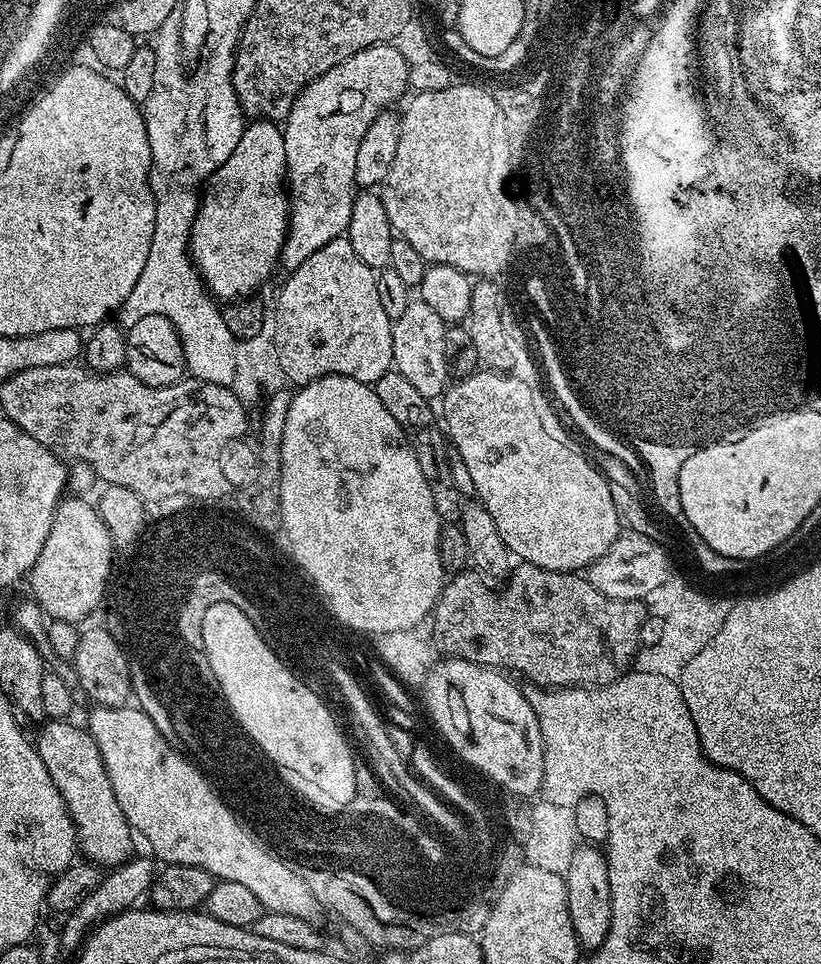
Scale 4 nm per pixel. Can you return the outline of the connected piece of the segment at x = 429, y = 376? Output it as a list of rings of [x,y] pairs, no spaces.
[[[413,299],[406,306],[402,318],[392,321],[392,362],[395,371],[407,378],[418,390],[418,394],[425,396],[432,402],[443,397],[449,387],[450,369],[446,358],[446,338],[444,329],[446,325],[438,314],[426,302],[420,299]]]

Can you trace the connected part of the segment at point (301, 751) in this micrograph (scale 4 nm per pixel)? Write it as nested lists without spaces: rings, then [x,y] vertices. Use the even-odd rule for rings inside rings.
[[[210,608],[202,618],[202,642],[208,655],[210,667],[218,680],[218,690],[229,712],[235,716],[240,727],[250,739],[260,740],[261,750],[278,766],[290,772],[300,772],[304,780],[312,780],[320,792],[328,792],[333,800],[344,803],[351,797],[352,760],[348,760],[348,752],[353,745],[344,737],[342,729],[336,725],[332,712],[320,701],[319,691],[309,691],[301,687],[299,678],[292,680],[276,660],[272,660],[272,652],[260,644],[260,636],[252,632],[252,624],[240,617],[240,612]]]

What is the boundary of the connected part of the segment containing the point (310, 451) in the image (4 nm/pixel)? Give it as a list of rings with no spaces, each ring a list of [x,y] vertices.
[[[323,376],[314,382],[297,387],[292,392],[290,410],[286,410],[286,426],[282,434],[282,442],[278,449],[280,463],[279,485],[286,491],[285,499],[279,505],[278,519],[284,523],[284,536],[288,539],[288,548],[296,559],[296,568],[300,572],[307,569],[315,577],[316,584],[324,589],[337,615],[349,624],[357,622],[364,628],[377,628],[377,631],[388,631],[392,628],[408,627],[413,618],[429,619],[436,600],[446,583],[446,573],[442,558],[439,557],[439,540],[442,521],[438,510],[434,510],[434,496],[430,494],[430,482],[426,482],[426,474],[422,474],[422,466],[418,466],[418,458],[414,454],[408,437],[402,426],[394,422],[390,410],[382,406],[375,387],[358,382],[352,376]]]

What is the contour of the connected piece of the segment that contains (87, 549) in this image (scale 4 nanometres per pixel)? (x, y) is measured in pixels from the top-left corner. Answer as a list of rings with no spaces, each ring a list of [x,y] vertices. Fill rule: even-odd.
[[[84,498],[61,499],[54,522],[50,522],[50,534],[46,534],[46,546],[42,546],[42,554],[38,554],[38,562],[34,562],[30,573],[31,595],[49,621],[61,620],[79,625],[80,620],[96,612],[96,607],[106,596],[114,545],[106,530],[106,522],[102,522],[99,511],[86,501]],[[64,564],[80,566],[76,574],[82,572],[86,576],[70,576],[68,566]]]

